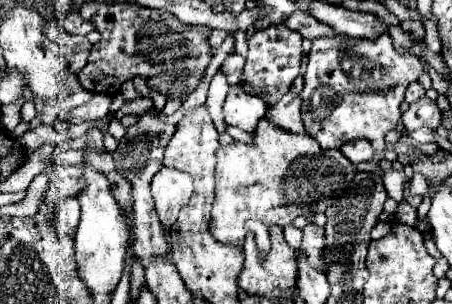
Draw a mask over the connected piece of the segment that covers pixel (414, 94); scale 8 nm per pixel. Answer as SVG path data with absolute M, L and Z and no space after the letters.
M412 82L412 84L408 86L408 90L406 90L406 102L408 102L408 104L412 104L412 102L420 100L424 94L426 94L426 90L422 88L422 84Z

